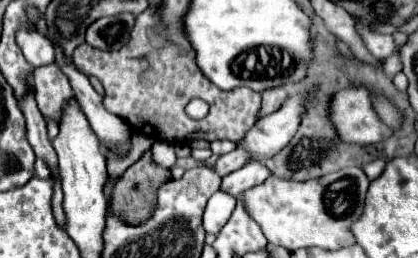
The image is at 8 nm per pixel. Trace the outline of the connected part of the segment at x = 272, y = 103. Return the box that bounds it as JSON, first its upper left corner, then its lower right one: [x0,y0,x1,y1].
[259,89,287,117]

